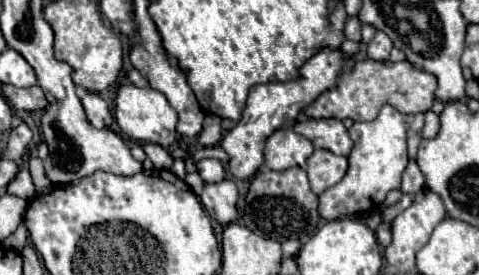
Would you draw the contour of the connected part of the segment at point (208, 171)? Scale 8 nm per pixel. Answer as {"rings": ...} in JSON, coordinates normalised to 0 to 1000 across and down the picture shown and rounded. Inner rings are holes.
{"rings":[[[420,578],[411,585],[411,622],[428,665],[457,665],[470,651],[470,607],[457,578]]]}

